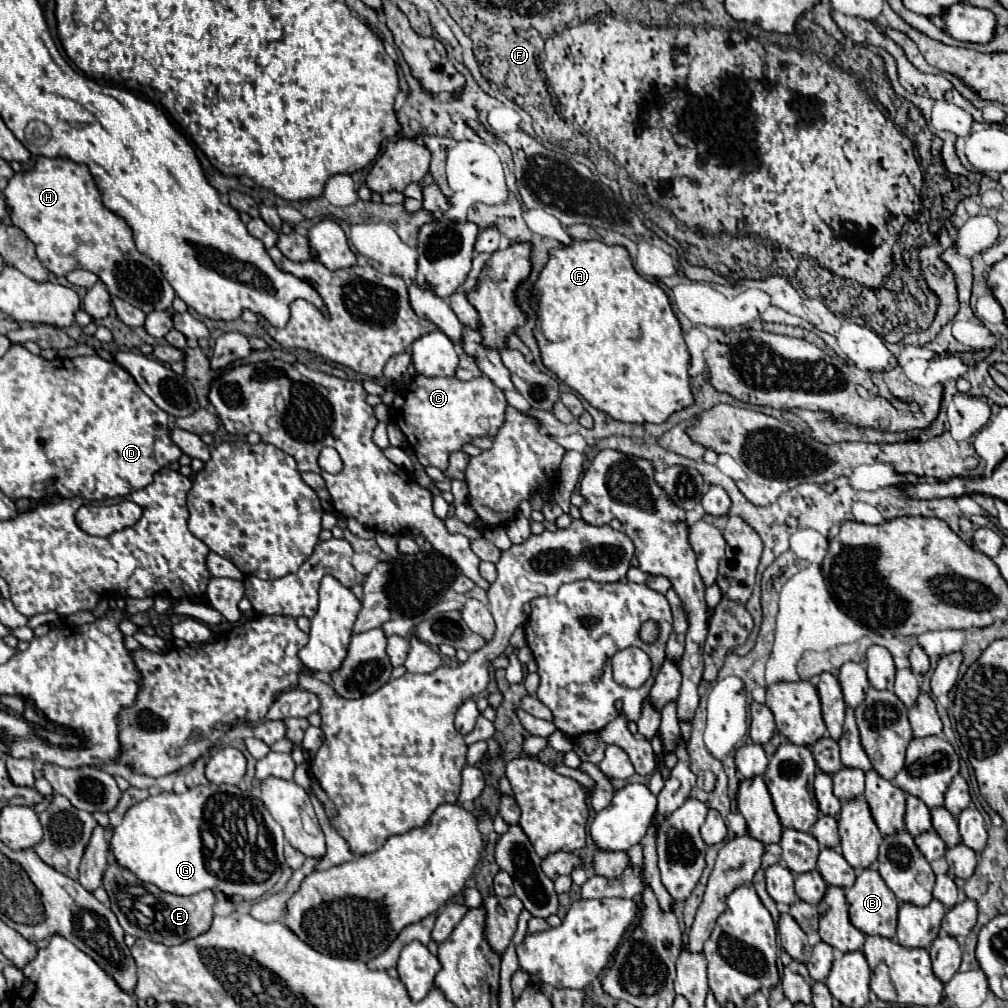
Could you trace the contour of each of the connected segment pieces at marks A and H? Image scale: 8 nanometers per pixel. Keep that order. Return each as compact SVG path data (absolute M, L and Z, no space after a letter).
M576 240L570 246L556 248L556 250L550 252L550 260L548 260L546 268L540 274L540 280L537 280L534 286L539 318L536 322L536 338L538 338L538 344L540 344L540 352L542 352L542 362L564 384L568 384L570 388L580 392L594 408L610 414L614 420L620 420L620 422L634 422L634 424L654 422L654 424L660 424L660 422L666 422L670 414L680 412L680 410L694 404L694 396L692 396L692 388L690 388L690 376L688 376L690 354L688 354L688 348L686 348L686 340L684 340L680 322L678 322L678 318L676 318L676 314L674 314L674 310L670 306L670 300L668 300L666 292L658 284L642 278L634 270L626 248L608 246L608 244L596 242L596 240L590 240L590 242L578 242Z
M40 156L34 164L34 170L26 170L24 174L14 174L14 178L8 182L4 190L4 196L8 200L8 206L12 208L12 214L10 214L12 224L26 232L26 236L36 246L36 254L40 262L52 274L66 276L72 270L96 272L112 296L122 298L124 302L144 310L146 314L154 310L168 310L172 306L172 300L176 296L174 288L162 276L158 264L154 264L148 256L138 252L134 244L134 234L128 222L102 204L102 194L90 170L84 164L72 164L70 160Z

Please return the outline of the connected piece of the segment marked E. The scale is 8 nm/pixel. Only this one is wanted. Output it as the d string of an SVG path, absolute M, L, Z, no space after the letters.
M114 858L108 862L102 886L110 896L112 912L116 914L120 926L126 934L132 934L134 938L148 938L152 942L174 946L182 944L184 940L190 940L192 936L198 936L200 932L206 932L212 924L214 894L210 890L202 890L192 896L174 896L156 888L154 884L138 880Z

